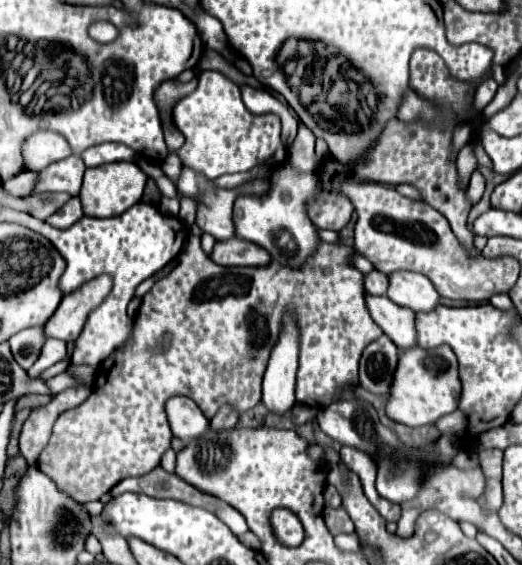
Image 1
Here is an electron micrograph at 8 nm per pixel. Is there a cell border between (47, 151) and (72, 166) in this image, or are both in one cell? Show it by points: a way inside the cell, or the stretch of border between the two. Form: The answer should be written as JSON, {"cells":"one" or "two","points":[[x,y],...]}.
{"cells":"two","points":[[35,173],[74,154]]}

